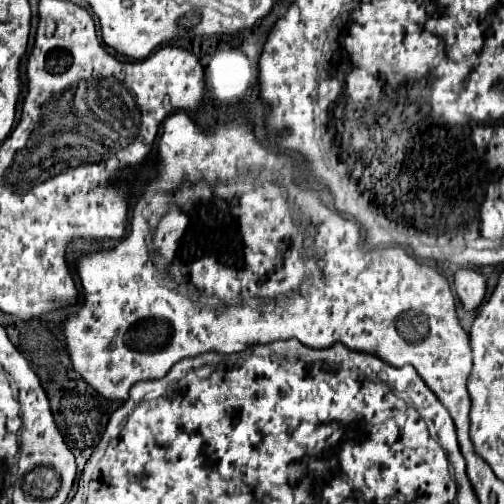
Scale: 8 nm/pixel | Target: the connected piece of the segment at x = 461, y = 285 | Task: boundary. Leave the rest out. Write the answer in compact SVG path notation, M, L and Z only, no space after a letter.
M461 267L455 273L455 291L467 311L473 311L481 305L485 297L485 275L471 267Z

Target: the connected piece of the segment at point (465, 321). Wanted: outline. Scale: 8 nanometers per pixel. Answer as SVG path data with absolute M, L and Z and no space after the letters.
M455 296L455 299L456 299L456 308L457 308L457 314L459 317L459 321L463 329L465 329L465 331L467 331L467 333L469 334L471 325L473 323L473 319L475 316L475 312L466 312L464 309L462 309L462 306L458 302L456 296Z

